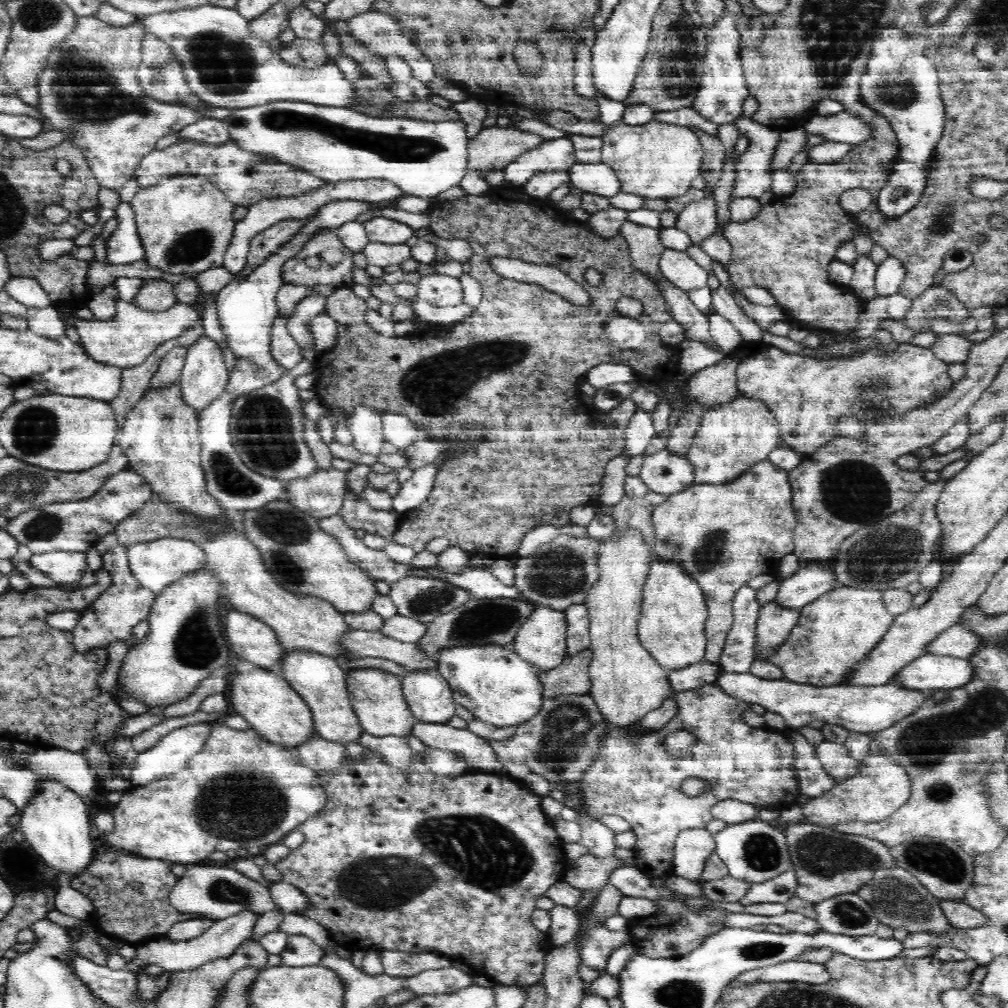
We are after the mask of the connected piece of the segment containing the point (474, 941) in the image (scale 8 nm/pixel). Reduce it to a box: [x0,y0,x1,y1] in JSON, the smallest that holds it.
[274,750,571,988]

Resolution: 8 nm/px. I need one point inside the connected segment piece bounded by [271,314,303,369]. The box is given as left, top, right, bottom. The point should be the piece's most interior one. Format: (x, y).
(284, 349)

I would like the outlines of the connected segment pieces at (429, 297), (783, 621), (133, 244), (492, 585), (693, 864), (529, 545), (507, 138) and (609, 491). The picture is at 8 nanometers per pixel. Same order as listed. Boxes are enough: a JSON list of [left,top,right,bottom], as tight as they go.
[[416,274,462,308],[756,600,800,661],[107,202,145,265],[438,568,529,602],[672,828,716,882],[516,522,587,558],[466,126,546,177],[597,454,630,509]]

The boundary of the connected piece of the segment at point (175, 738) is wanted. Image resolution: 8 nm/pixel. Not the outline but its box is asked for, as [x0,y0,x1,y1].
[131,723,213,785]

